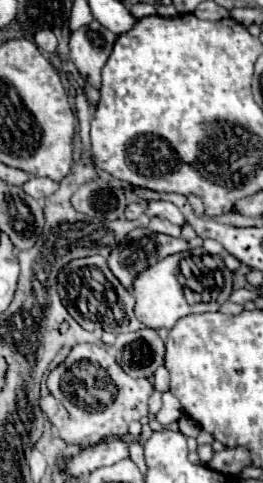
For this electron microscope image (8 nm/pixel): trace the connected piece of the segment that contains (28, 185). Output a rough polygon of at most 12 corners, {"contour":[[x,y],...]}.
{"contour":[[29,178],[23,184],[35,200],[51,196],[59,184],[49,178]]}

